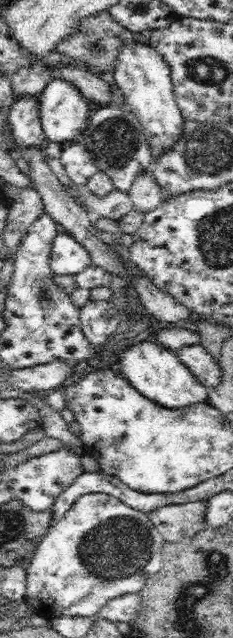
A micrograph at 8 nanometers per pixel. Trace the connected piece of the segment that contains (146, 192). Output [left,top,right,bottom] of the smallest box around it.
[128,168,174,213]

